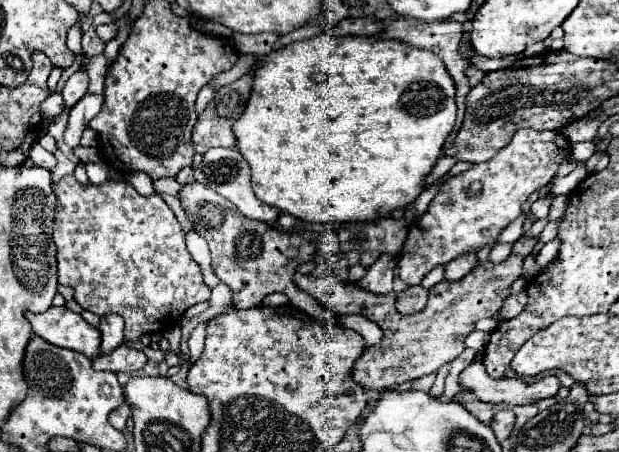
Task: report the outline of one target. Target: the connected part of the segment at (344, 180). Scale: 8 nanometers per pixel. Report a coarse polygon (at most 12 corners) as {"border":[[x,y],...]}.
{"border":[[335,36],[262,57],[260,201],[372,223],[456,123],[440,57]]}

